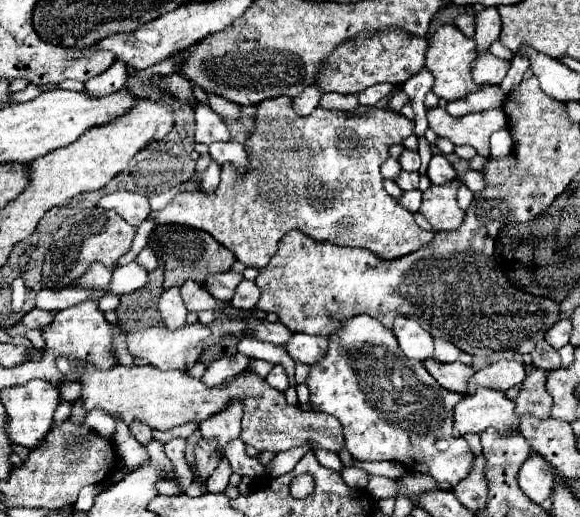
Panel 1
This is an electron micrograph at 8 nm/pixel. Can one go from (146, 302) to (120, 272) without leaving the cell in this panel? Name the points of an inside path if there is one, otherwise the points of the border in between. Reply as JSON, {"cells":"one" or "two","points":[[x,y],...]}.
{"cells":"two","points":[[121,296],[124,296],[125,294],[130,294],[132,291],[134,291],[134,289],[139,289],[143,286],[146,286],[148,282],[148,272]]}

